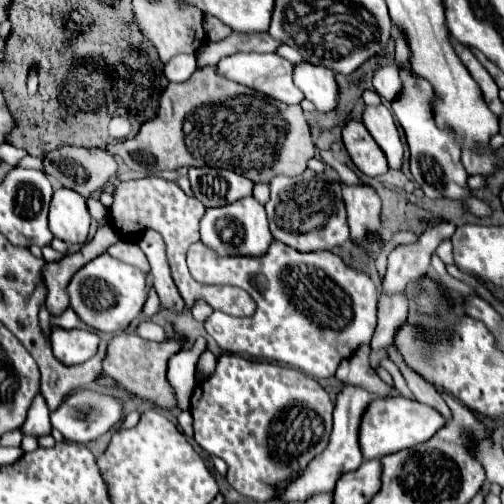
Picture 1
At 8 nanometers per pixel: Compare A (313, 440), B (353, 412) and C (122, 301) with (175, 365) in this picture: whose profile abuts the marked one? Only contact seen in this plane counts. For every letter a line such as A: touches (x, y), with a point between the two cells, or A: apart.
A: touches (191, 395)
B: apart
C: apart

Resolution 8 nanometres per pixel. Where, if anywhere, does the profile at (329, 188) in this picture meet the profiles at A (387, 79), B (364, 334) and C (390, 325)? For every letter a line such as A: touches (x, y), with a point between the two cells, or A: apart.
A: apart
B: touches (297, 249)
C: apart

